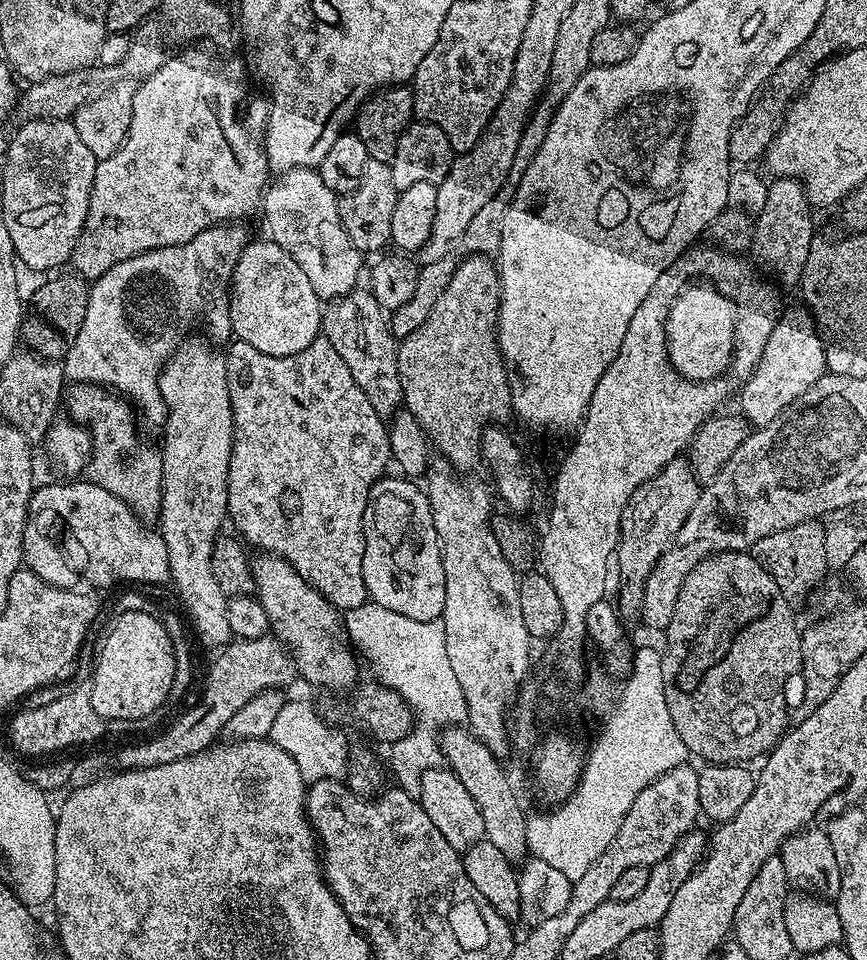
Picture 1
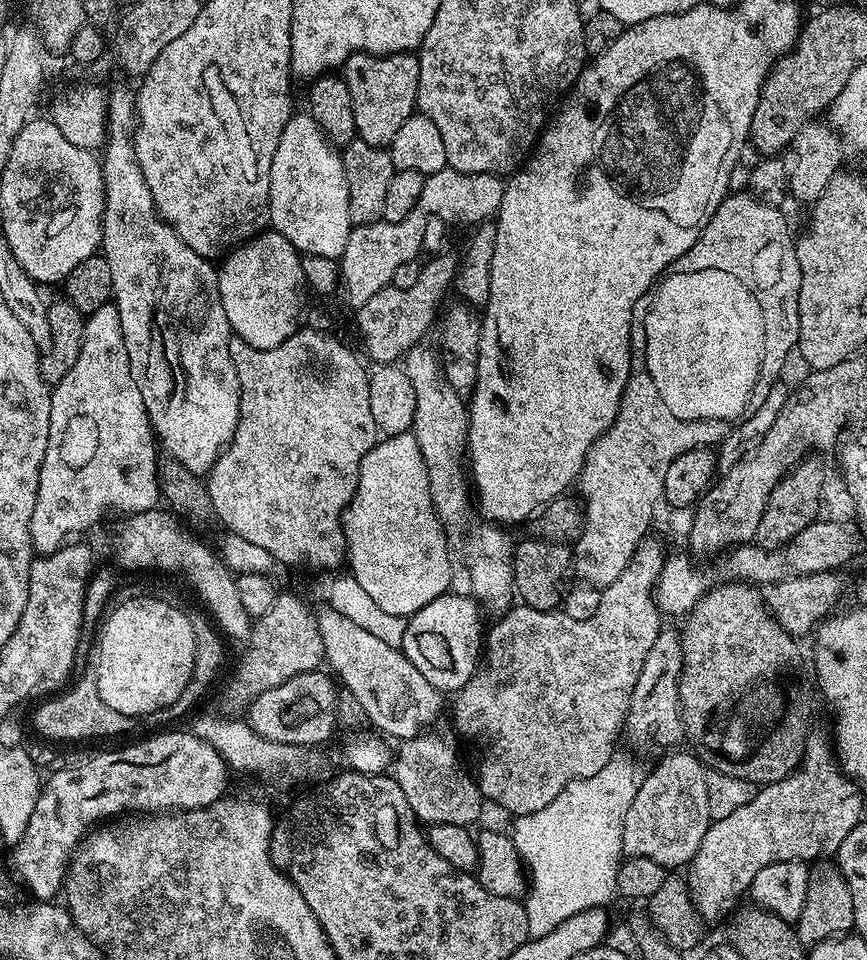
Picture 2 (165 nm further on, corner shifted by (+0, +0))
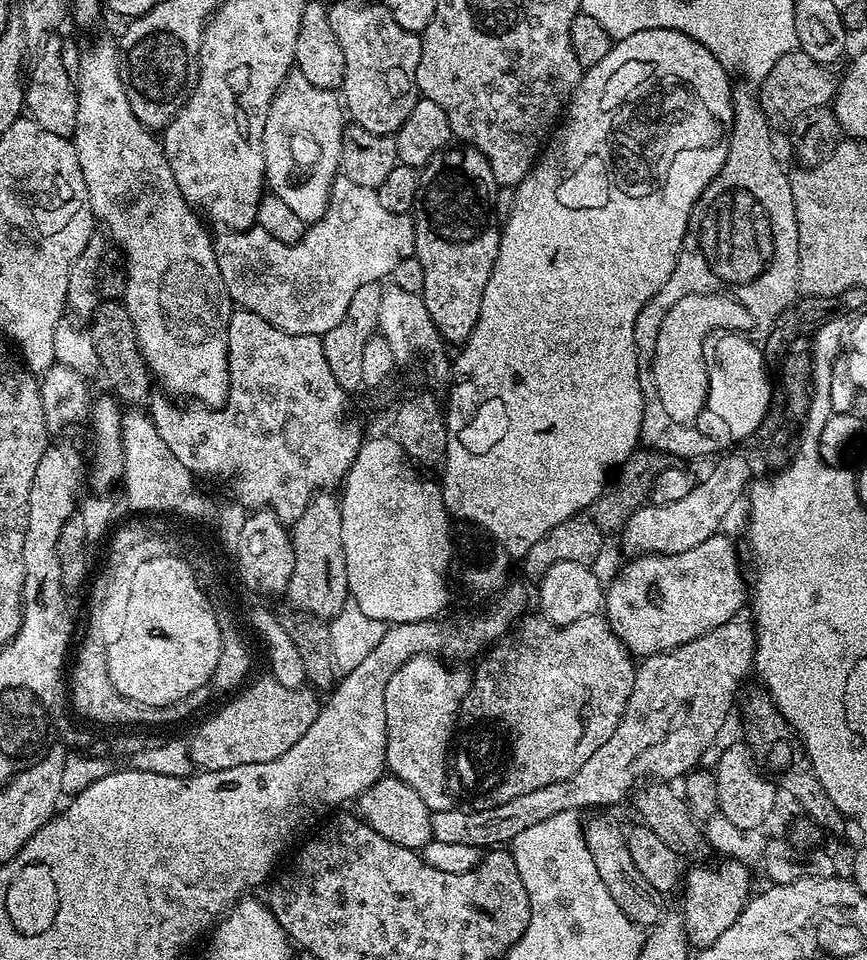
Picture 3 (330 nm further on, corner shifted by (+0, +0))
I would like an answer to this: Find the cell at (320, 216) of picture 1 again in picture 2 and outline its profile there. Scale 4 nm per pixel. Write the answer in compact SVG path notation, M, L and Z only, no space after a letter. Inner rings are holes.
M310 114L289 116L278 138L278 150L274 150L274 162L270 162L270 194L267 197L271 227L284 235L299 253L339 261L354 227L348 205L350 194L346 182L344 158L324 137L323 130Z

